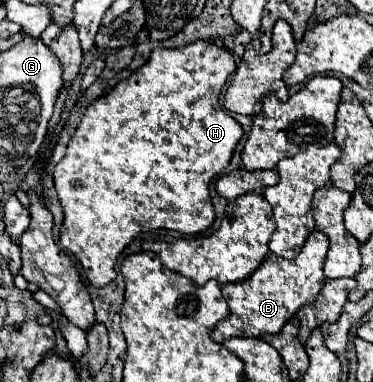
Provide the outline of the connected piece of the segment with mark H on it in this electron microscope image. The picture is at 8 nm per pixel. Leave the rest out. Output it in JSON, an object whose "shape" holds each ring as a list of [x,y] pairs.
{"shape":[[[196,41],[190,43],[182,49],[154,49],[150,61],[140,67],[138,71],[134,71],[128,79],[120,81],[106,97],[98,97],[96,101],[92,101],[74,133],[74,137],[68,143],[66,155],[64,159],[54,167],[54,187],[60,199],[60,205],[64,209],[64,223],[60,229],[60,243],[64,249],[68,249],[84,267],[86,279],[90,285],[94,287],[104,287],[110,281],[116,279],[116,271],[114,271],[114,263],[118,259],[118,255],[122,253],[122,249],[126,245],[130,245],[140,233],[144,231],[156,231],[156,229],[170,229],[170,231],[178,231],[186,236],[195,236],[202,231],[206,231],[212,223],[214,223],[214,207],[210,203],[210,193],[208,193],[208,183],[214,175],[218,175],[220,171],[224,171],[230,163],[230,157],[234,153],[234,147],[238,145],[238,141],[242,139],[242,127],[238,121],[234,121],[218,103],[218,95],[222,85],[226,83],[226,79],[230,77],[230,73],[234,73],[234,59],[232,53],[228,49],[218,49],[212,41]]]}

